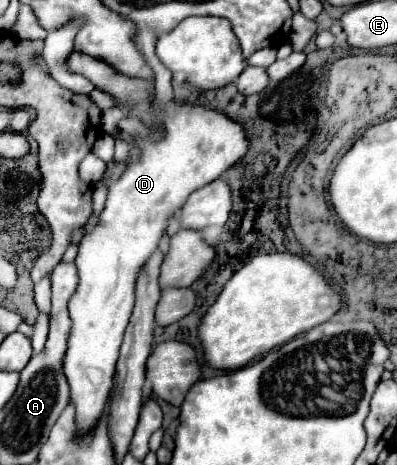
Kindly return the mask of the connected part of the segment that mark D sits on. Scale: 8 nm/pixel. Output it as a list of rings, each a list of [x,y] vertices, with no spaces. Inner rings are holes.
[[[74,50],[66,64],[70,72],[88,78],[98,90],[112,96],[118,108],[126,108],[128,118],[138,118],[150,130],[164,130],[158,140],[132,136],[132,144],[115,137],[114,162],[124,164],[124,172],[118,180],[110,180],[108,172],[104,172],[102,182],[108,190],[106,206],[98,226],[92,234],[82,238],[78,248],[76,264],[80,284],[70,300],[72,332],[64,372],[72,392],[70,400],[74,402],[78,416],[76,436],[86,440],[90,438],[94,424],[98,424],[98,412],[104,410],[108,390],[112,388],[118,348],[134,308],[134,290],[142,266],[158,248],[160,238],[168,228],[168,220],[182,208],[186,198],[194,190],[220,178],[220,174],[246,154],[248,136],[242,124],[219,110],[196,104],[164,104],[156,108],[148,80],[126,76],[82,52]],[[132,146],[140,150],[138,160],[130,160],[128,156]]]

